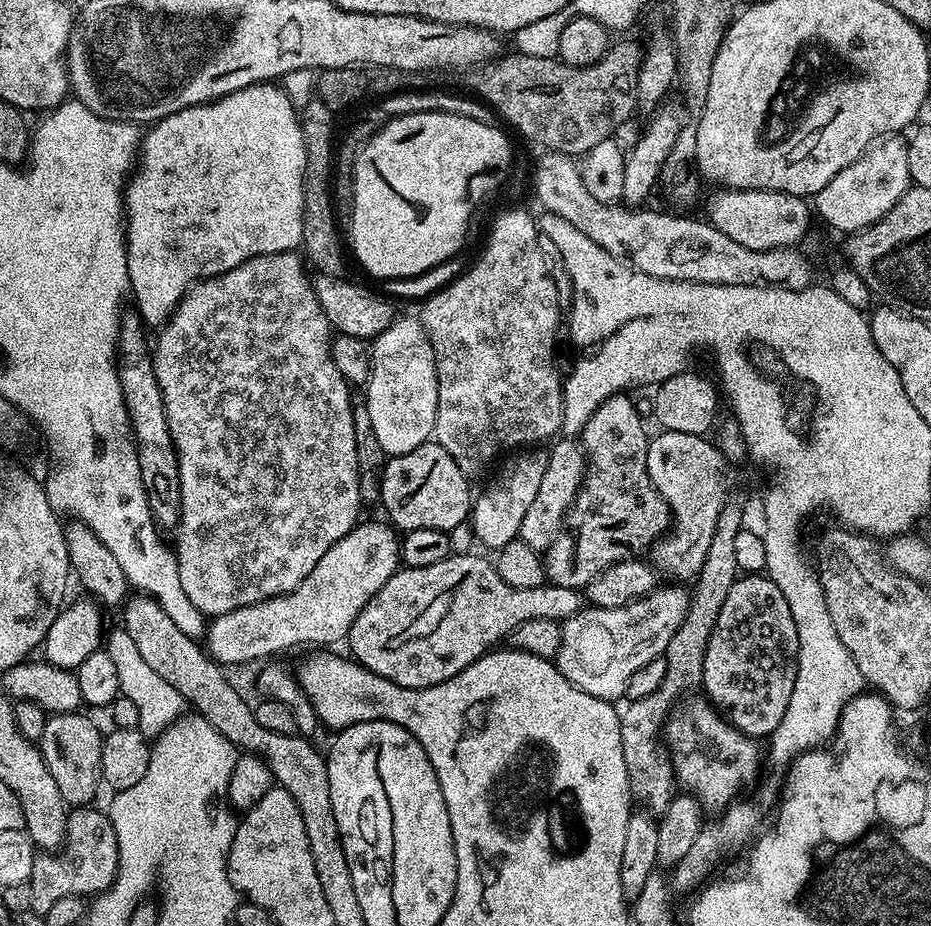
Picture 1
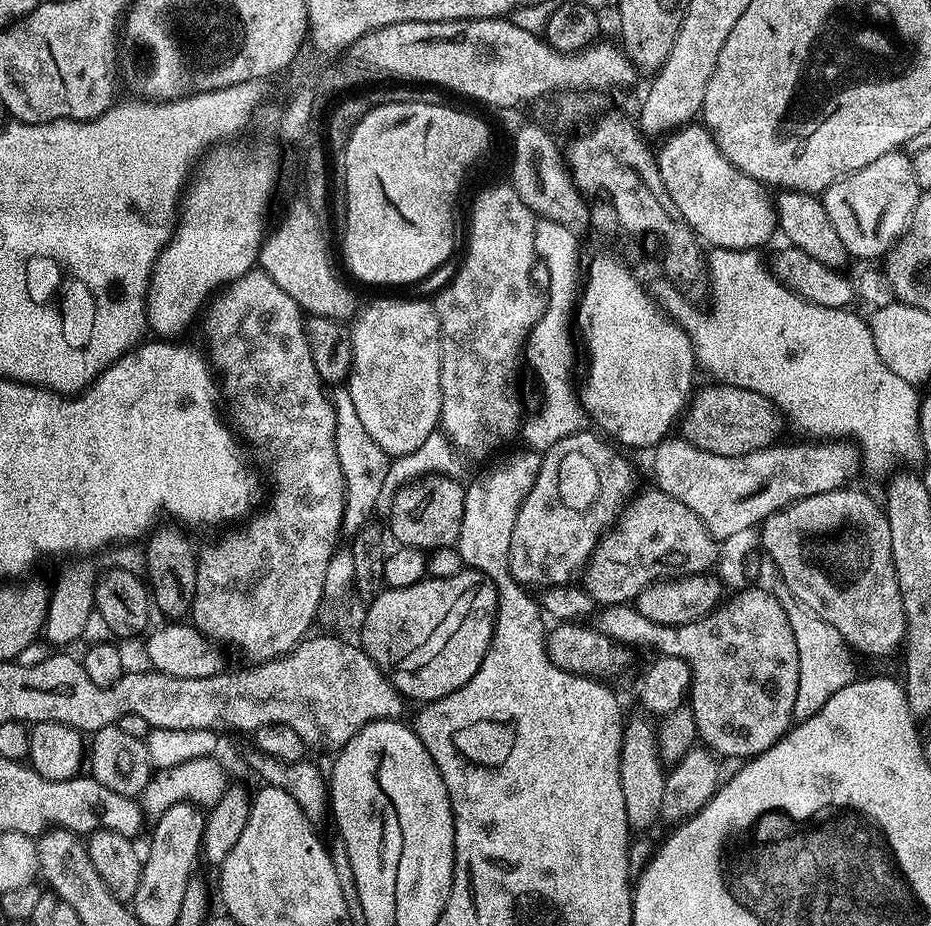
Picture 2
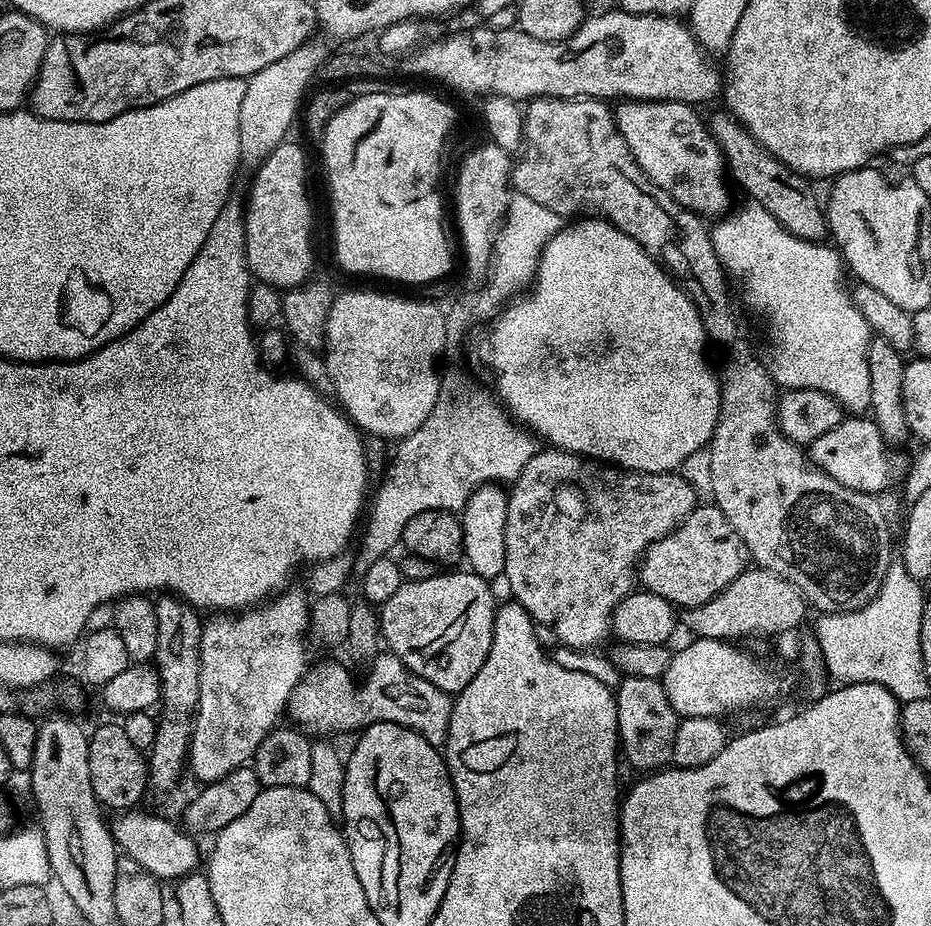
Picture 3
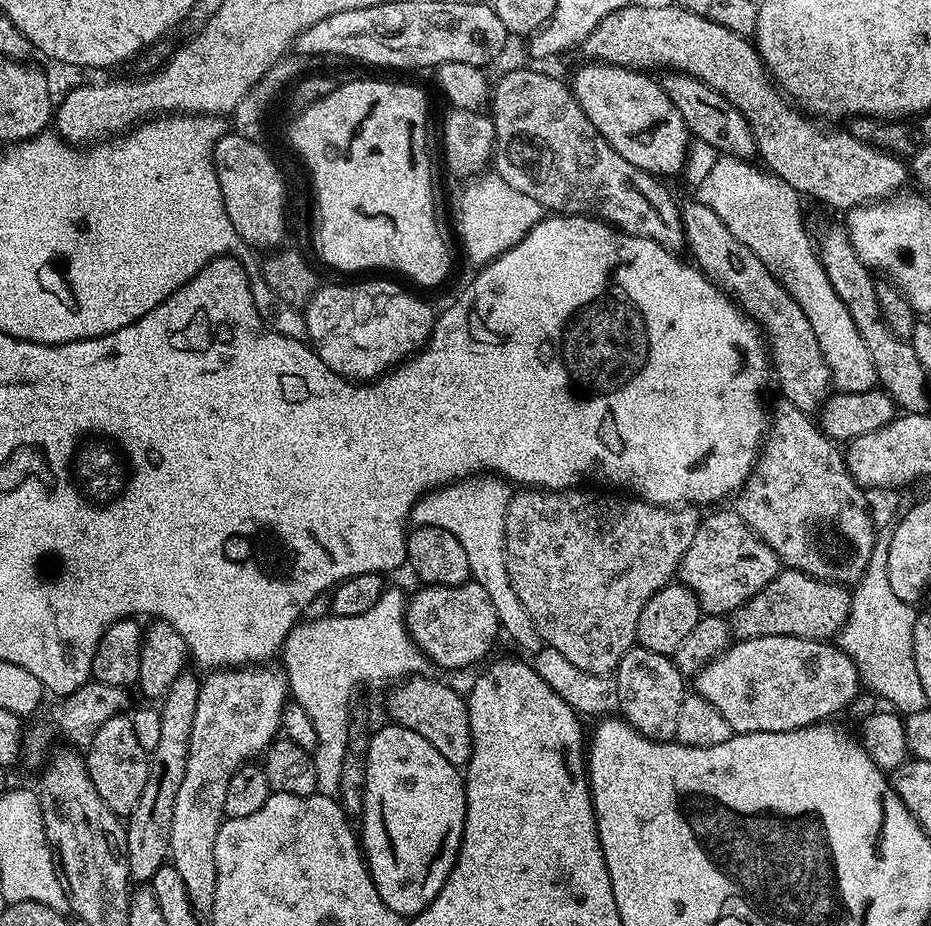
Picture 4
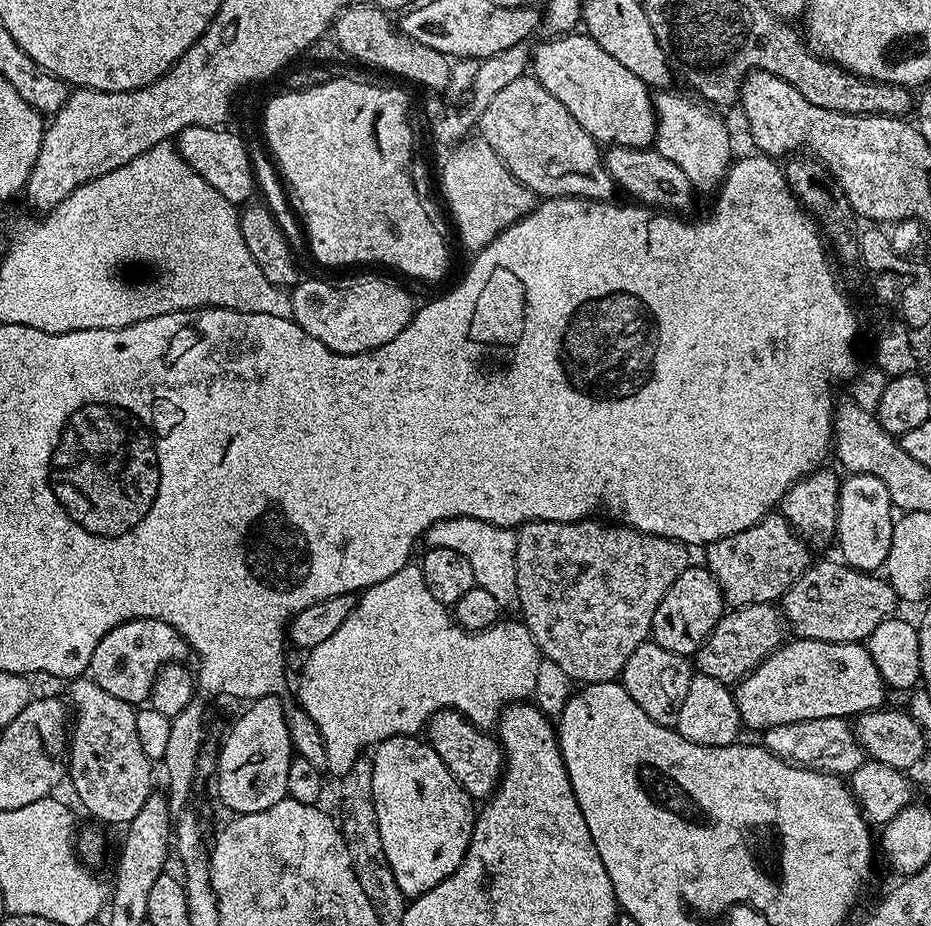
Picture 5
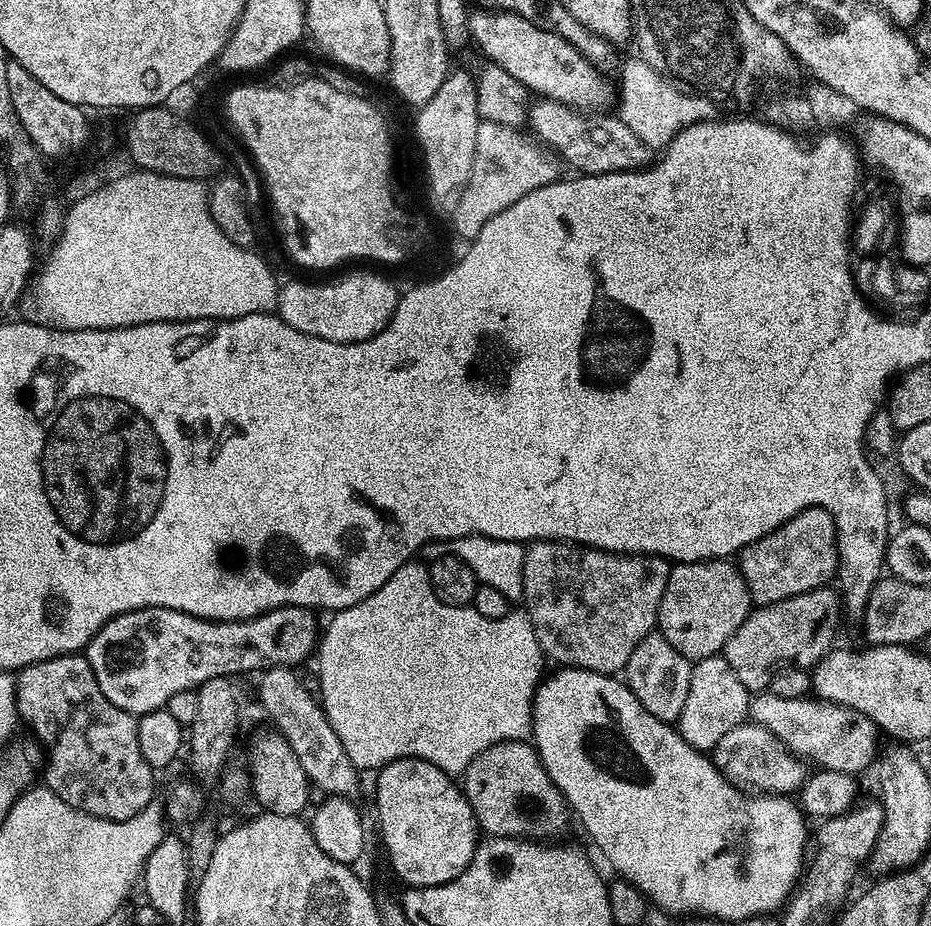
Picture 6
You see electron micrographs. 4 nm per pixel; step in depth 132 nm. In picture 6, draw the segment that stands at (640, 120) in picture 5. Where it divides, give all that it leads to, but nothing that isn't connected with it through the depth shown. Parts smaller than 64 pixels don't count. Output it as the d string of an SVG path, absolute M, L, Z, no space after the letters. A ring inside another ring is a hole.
M476 10L468 17L468 26L474 44L488 55L491 63L502 66L510 78L518 78L529 93L545 100L557 100L582 112L607 109L614 100L614 84L603 76L566 38L534 26L526 18L513 12Z

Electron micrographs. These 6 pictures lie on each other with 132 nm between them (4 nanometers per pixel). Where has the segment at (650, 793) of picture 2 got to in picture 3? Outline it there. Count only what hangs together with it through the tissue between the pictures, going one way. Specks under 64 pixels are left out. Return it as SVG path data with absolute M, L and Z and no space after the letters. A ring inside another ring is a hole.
M624 676L620 685L615 685L616 713L618 714L618 737L622 756L640 770L660 770L671 765L674 754L675 732L678 717L674 706L670 706L670 698L666 698L666 690L660 680Z

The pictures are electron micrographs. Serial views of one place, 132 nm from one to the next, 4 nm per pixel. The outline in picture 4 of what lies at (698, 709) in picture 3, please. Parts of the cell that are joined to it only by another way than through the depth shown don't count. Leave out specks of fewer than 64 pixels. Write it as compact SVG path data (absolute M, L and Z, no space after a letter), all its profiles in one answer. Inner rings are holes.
M789 636L750 638L749 640L736 640L729 643L719 656L715 656L701 672L696 673L694 683L696 683L695 695L706 698L706 702L710 702L710 706L714 706L714 710L718 710L718 714L722 714L722 718L726 718L726 722L736 734L742 732L792 732L796 728L805 728L811 724L827 721L829 718L835 717L832 716L835 712L842 711L855 698L856 691L861 691L862 688L860 675L854 666L854 662L835 643L823 640L807 640L806 638L790 638Z

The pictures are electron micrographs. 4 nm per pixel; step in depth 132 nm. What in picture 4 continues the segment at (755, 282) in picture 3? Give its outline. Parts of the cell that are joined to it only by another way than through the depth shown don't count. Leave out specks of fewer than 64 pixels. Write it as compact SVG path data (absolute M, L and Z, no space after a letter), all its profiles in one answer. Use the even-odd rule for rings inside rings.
M717 155L707 177L694 188L695 199L710 206L742 246L750 246L750 250L754 250L754 254L762 258L766 267L783 284L788 295L802 306L828 363L833 385L842 392L865 392L877 387L870 350L866 350L866 342L862 342L862 334L858 334L858 326L854 326L850 310L842 298L834 294L834 286L830 286L817 245L804 229L804 220L800 217L800 193L794 190L794 186L782 182L782 178L763 167L755 168L752 163L751 159L743 156Z

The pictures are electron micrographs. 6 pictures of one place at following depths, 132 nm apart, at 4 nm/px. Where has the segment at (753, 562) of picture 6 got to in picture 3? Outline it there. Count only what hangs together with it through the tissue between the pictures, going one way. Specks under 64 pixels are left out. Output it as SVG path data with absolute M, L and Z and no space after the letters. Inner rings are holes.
M708 502L705 508L704 505L695 508L683 524L645 550L638 565L638 584L683 610L710 602L710 598L724 592L749 564L746 542L738 538L738 530L730 526L726 514L715 503Z

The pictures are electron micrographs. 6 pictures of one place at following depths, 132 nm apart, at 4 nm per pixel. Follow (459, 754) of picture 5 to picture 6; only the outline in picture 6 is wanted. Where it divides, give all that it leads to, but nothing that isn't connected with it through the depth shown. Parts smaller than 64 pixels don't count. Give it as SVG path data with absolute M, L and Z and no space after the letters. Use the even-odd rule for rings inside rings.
M503 740L486 750L482 750L482 754L478 754L478 758L474 758L474 762L470 762L470 766L466 766L466 770L462 774L462 791L464 797L468 799L470 806L474 810L479 831L488 836L514 836L517 838L527 838L533 842L556 842L563 837L560 835L568 828L568 816L570 820L568 804L564 801L564 796L558 790L558 786L554 786L550 774L546 774L546 770L540 761L540 755L536 753L535 747L528 740Z

